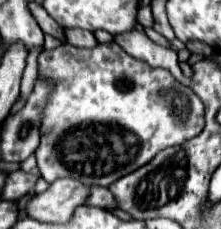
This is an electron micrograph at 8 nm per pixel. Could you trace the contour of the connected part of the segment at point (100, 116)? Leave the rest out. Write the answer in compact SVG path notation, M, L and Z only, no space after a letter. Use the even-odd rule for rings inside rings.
M114 40L96 44L94 48L60 44L54 50L42 50L38 56L38 74L42 78L46 76L52 84L52 92L42 106L40 146L34 152L38 170L46 182L68 176L86 186L110 186L124 174L150 162L160 150L182 144L188 138L198 136L204 128L204 104L190 88L182 86L180 108L180 82L176 82L170 72L150 68L146 62L128 56Z

